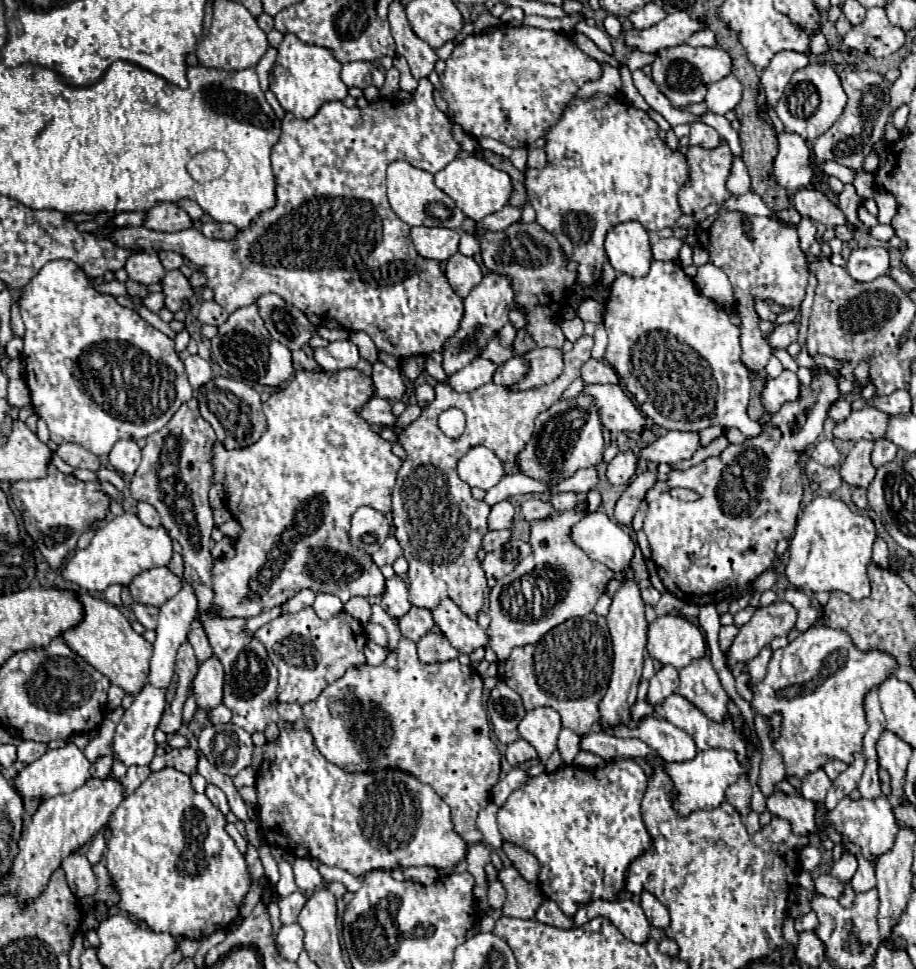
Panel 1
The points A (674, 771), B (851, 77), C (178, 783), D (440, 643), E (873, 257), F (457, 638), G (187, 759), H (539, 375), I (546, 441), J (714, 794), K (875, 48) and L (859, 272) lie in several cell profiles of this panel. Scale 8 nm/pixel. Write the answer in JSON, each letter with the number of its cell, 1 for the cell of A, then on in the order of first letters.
{"A":1,"B":2,"C":3,"D":4,"E":5,"F":6,"G":7,"H":8,"I":9,"J":1,"K":10,"L":5}

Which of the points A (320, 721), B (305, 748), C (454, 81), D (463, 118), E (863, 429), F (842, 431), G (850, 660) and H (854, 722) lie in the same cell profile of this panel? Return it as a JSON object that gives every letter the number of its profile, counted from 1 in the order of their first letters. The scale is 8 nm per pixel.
{"A":1,"B":2,"C":3,"D":3,"E":4,"F":4,"G":5,"H":5}

